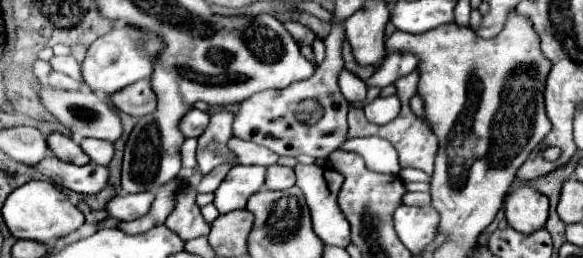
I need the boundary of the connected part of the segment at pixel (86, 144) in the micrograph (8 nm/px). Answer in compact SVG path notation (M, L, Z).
M84 138L80 142L80 148L90 156L92 162L96 162L100 166L106 166L112 160L112 156L114 156L114 144L112 142L106 142L106 140Z

